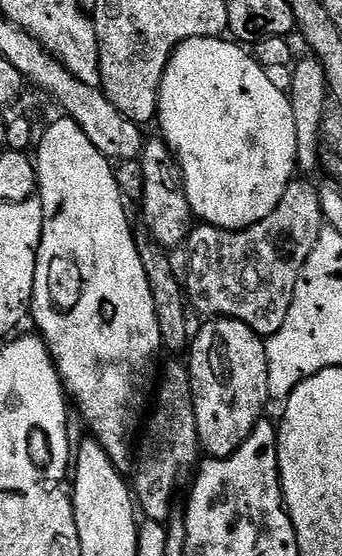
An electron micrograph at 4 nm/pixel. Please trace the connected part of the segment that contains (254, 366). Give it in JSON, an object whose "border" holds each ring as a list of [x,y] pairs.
{"border":[[[218,316],[206,321],[198,332],[196,329],[191,347],[188,349],[190,352],[187,367],[193,387],[197,429],[202,449],[206,453],[209,453],[212,448],[229,448],[234,452],[253,433],[257,421],[262,419],[264,412],[261,411],[264,410],[265,404],[270,403],[265,340],[258,336],[255,329],[249,328],[244,321],[236,320],[232,316]]]}

